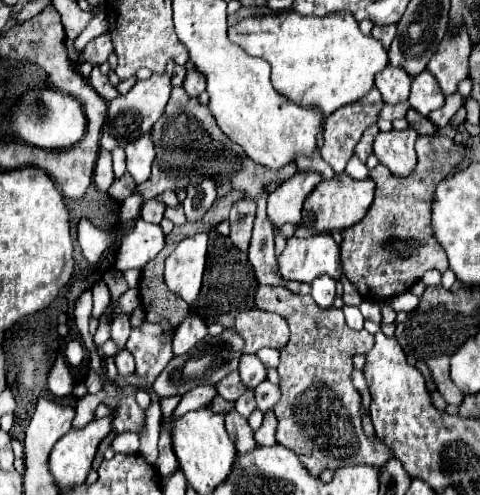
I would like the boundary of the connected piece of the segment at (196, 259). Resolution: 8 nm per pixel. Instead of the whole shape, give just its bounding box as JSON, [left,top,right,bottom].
[164,234,208,304]

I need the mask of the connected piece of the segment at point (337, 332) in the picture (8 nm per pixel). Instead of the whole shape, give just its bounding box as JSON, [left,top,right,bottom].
[254,286,392,476]

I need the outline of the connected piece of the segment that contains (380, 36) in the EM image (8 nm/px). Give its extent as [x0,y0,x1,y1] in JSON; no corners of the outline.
[372,26,396,50]

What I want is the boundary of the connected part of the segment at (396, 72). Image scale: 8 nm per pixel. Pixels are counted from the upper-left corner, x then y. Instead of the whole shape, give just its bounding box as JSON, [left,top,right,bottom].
[376,66,412,104]

